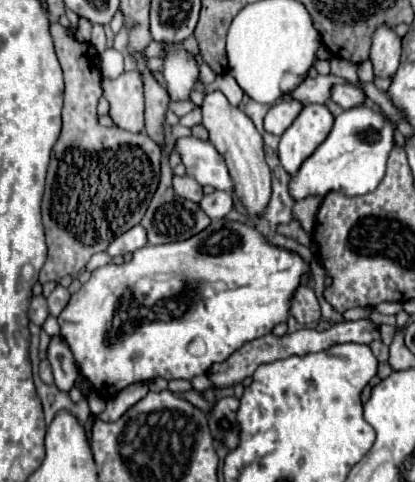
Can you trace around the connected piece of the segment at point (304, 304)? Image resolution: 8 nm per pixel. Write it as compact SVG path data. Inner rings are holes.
M308 285L298 287L298 291L296 291L294 297L292 297L290 313L292 313L292 315L296 317L296 321L302 323L302 325L314 323L314 321L320 319L320 305L318 305L318 299L316 299L312 287L308 287Z

